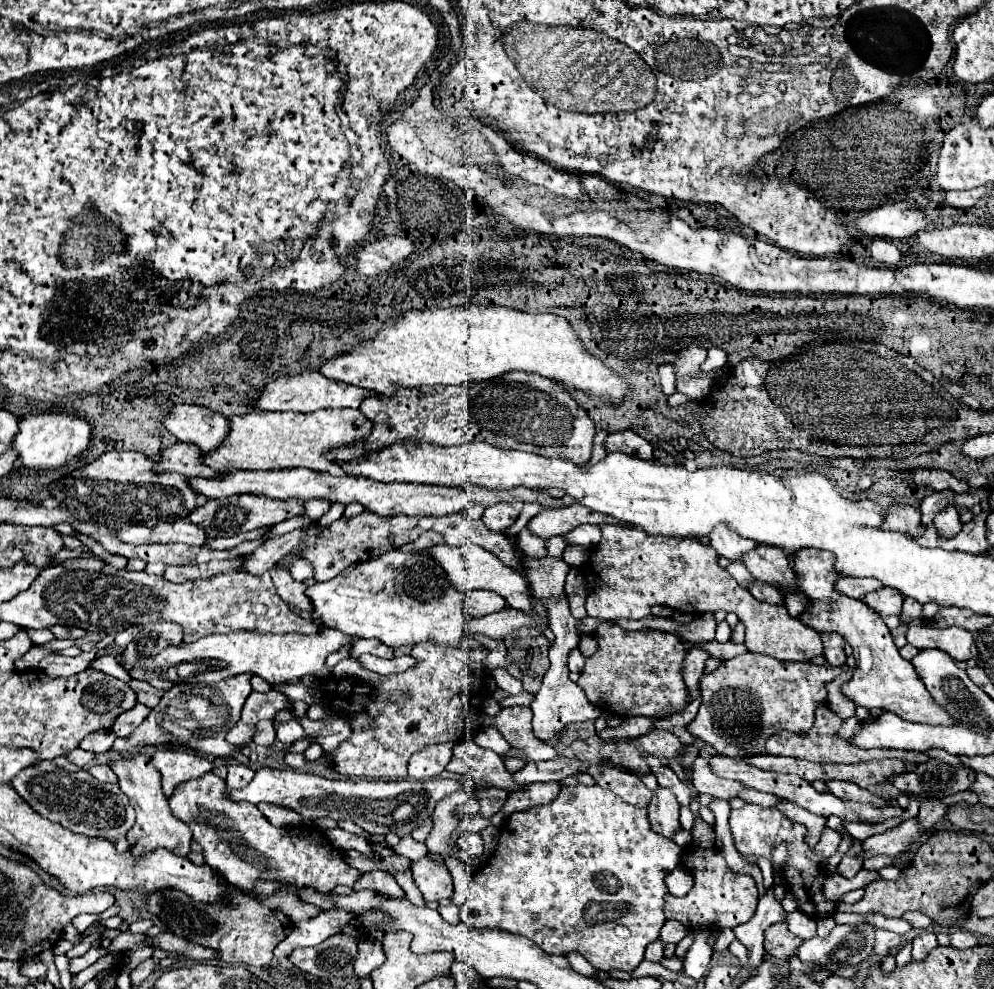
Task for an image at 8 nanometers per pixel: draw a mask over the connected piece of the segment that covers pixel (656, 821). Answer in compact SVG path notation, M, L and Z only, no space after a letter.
M657 788L653 792L653 800L647 810L649 810L651 828L657 834L671 838L671 834L675 830L679 830L679 826L681 826L679 824L679 806L677 806L677 798L673 798L671 790Z

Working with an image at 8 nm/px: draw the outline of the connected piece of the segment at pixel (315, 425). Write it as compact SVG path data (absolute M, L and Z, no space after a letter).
M323 408L307 414L299 412L249 412L243 416L229 418L229 434L217 450L203 454L203 460L215 472L231 472L231 470L279 470L279 468L309 468L315 472L331 472L335 474L335 464L325 460L323 454L331 448L363 440L371 432L371 422L361 414L361 410L351 408Z

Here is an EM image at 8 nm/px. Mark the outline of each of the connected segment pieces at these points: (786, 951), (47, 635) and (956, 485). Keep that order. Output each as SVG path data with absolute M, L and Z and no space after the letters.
M785 922L773 924L769 926L769 930L765 930L765 952L779 960L795 956L799 946L801 946L801 938L793 936Z
M25 628L25 632L27 632L27 636L31 638L33 644L47 644L47 642L51 642L55 638L51 634L51 630L27 630Z
M913 470L913 480L917 484L925 484L933 490L953 490L953 492L969 492L969 486L963 480L953 478L949 472L943 470Z

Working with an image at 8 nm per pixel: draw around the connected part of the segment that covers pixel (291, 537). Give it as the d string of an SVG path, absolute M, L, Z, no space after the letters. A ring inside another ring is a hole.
M293 530L283 536L269 538L263 546L259 546L255 552L245 554L245 566L241 566L243 572L249 572L253 576L265 574L269 568L273 568L281 558L285 558L297 544L303 542L305 530Z

